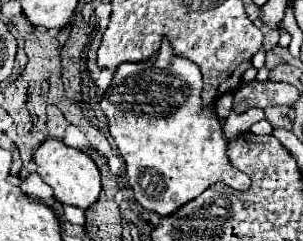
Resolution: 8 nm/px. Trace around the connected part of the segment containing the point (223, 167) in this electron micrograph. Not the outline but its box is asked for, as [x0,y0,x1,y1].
[101,38,251,216]

